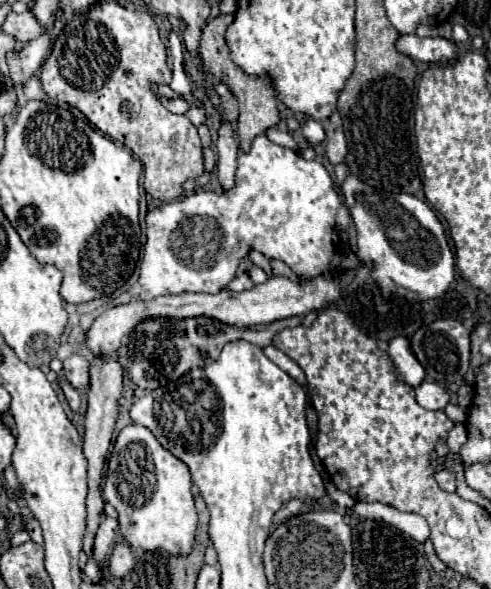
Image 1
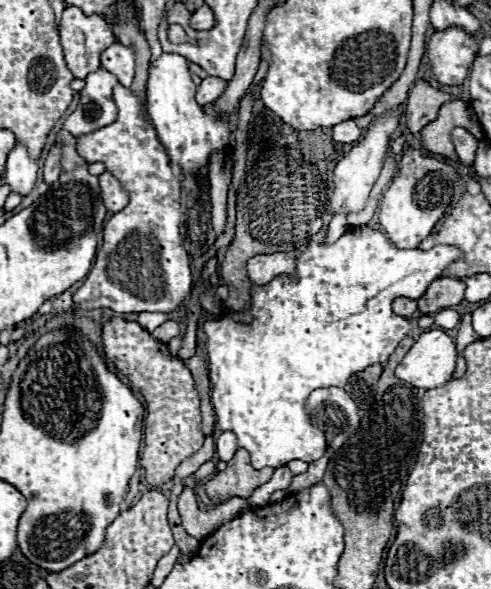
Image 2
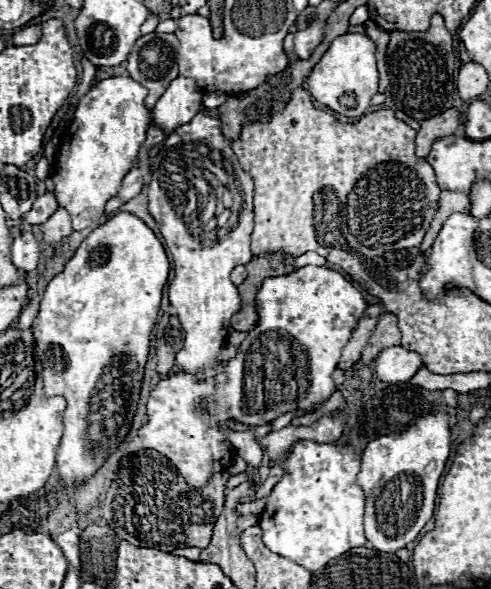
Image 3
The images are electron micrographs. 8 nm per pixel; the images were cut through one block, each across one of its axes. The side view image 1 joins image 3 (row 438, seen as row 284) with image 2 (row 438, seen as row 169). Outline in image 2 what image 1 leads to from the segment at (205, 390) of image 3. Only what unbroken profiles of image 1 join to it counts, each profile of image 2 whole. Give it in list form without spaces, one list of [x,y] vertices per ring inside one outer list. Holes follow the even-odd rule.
[[[370,228],[358,234],[347,231],[328,246],[310,242],[308,250],[296,260],[296,282],[278,276],[266,286],[254,284],[250,310],[226,312],[218,320],[204,324],[216,426],[236,434],[238,446],[248,450],[250,463],[256,470],[266,466],[280,468],[290,460],[314,462],[322,458],[328,444],[324,432],[308,422],[304,410],[308,394],[326,386],[344,388],[348,376],[370,364],[386,364],[398,342],[412,328],[406,318],[392,312],[394,298],[404,296],[418,300],[428,284],[458,256],[462,256],[462,252],[446,244],[438,244],[426,252],[418,248],[402,250],[384,238],[382,232]]]

